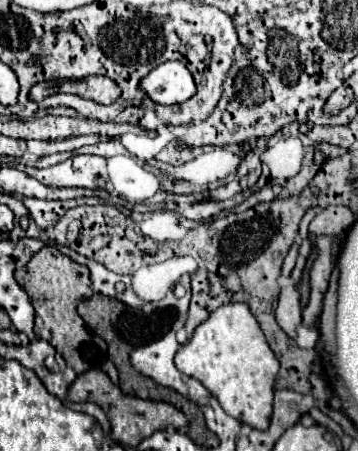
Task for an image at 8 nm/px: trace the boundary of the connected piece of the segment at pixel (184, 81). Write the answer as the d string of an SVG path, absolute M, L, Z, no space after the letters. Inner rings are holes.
M165 61L139 81L145 97L159 105L175 105L191 99L195 83L189 69L179 61Z

